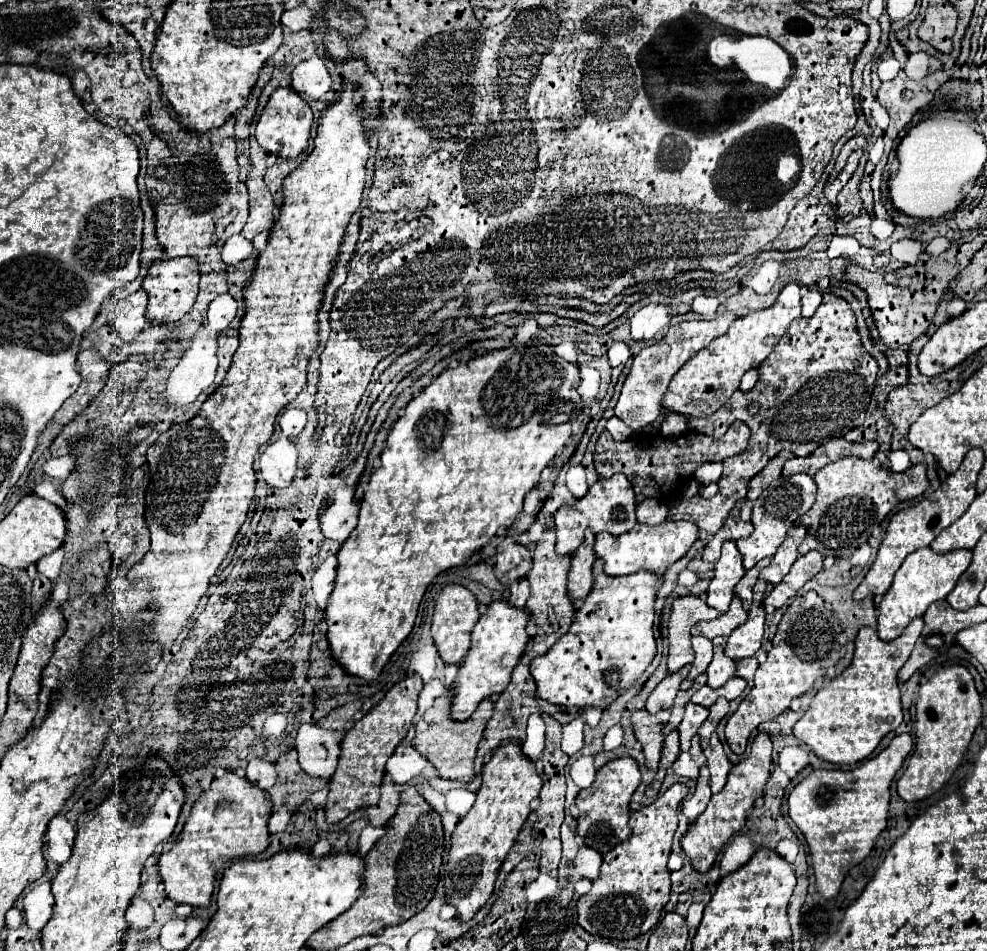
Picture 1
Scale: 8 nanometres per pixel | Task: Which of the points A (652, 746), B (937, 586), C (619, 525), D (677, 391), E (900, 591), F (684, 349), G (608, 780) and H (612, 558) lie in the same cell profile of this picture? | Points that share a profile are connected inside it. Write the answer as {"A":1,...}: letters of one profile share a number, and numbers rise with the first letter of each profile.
{"A":1,"B":2,"C":3,"D":4,"E":2,"F":5,"G":6,"H":7}

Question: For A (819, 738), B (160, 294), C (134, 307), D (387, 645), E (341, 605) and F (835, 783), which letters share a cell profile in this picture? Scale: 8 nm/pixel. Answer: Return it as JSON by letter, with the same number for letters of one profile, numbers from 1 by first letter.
{"A":1,"B":2,"C":3,"D":4,"E":4,"F":5}

